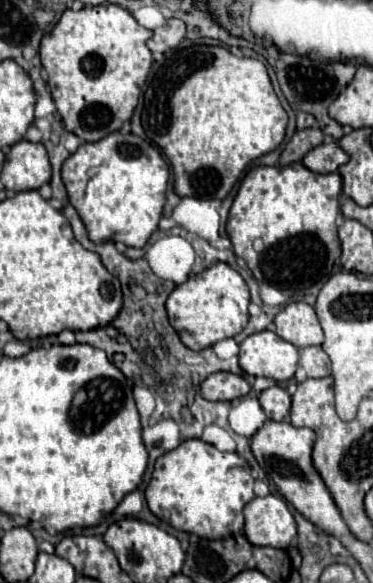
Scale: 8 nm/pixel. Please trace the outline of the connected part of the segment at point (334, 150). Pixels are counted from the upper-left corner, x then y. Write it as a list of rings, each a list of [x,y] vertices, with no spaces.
[[[339,141],[323,143],[303,157],[303,165],[315,173],[333,173],[349,161],[349,155],[337,145]]]

